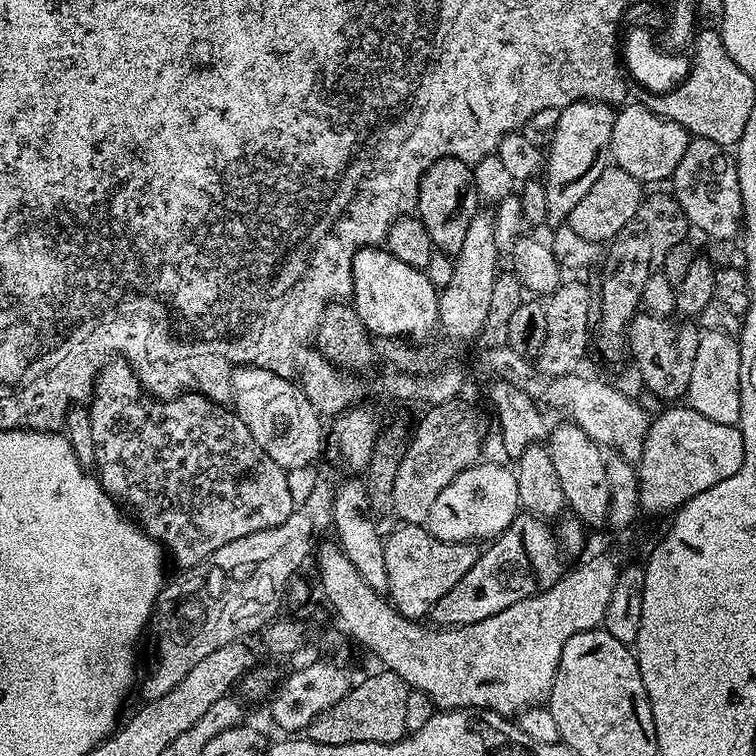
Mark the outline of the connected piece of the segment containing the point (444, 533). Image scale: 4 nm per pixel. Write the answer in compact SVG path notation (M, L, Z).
M477 462L462 470L458 478L438 494L438 502L434 502L426 525L434 538L451 544L488 542L502 535L521 511L515 471L500 464L484 463Z

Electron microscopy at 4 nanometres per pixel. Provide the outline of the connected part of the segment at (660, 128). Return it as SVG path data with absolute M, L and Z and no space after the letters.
M639 102L627 104L625 103L616 112L610 149L611 163L617 168L626 170L630 178L639 180L644 186L656 184L659 180L667 181L674 174L678 162L682 162L682 154L686 154L689 132L678 126L678 122L670 122L655 116L649 108L645 108Z

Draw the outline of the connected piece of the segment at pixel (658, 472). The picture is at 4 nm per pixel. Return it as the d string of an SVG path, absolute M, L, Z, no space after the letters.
M668 406L661 416L651 417L648 433L642 446L642 454L638 461L638 487L640 489L640 506L647 512L675 513L690 498L702 494L702 490L710 490L710 486L718 486L730 474L738 474L744 461L745 433L737 425L714 422L698 414L698 410L687 406Z

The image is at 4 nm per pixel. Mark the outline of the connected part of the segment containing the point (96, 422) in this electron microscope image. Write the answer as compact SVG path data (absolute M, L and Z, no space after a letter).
M123 358L109 359L97 371L91 395L86 413L89 416L96 451L95 467L100 468L98 479L101 486L121 505L127 506L129 509L133 508L131 511L145 534L166 549L171 563L173 560L180 570L195 568L196 565L207 562L218 549L226 546L226 542L234 542L234 538L242 538L246 534L254 534L258 530L273 528L286 522L286 518L290 518L294 505L290 498L290 486L286 486L287 471L280 468L278 462L274 462L274 458L270 458L270 454L266 454L262 450L262 446L258 446L258 442L254 442L254 434L250 434L250 430L246 430L246 422L242 422L242 418L237 416L235 411L229 410L227 407L224 409L223 403L213 400L210 396L202 396L198 392L186 392L184 395L170 400L158 400L155 396L149 396L128 361Z

